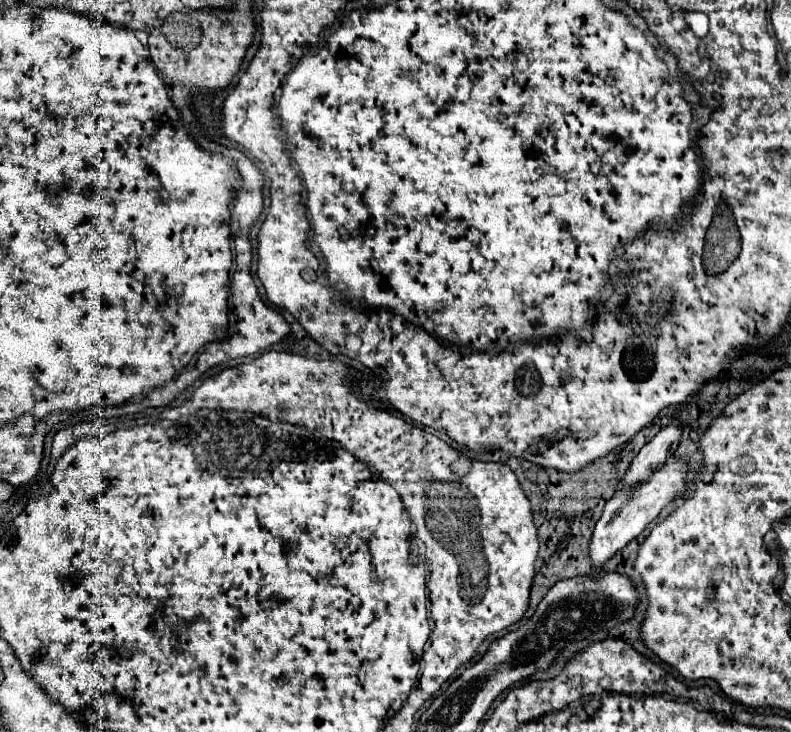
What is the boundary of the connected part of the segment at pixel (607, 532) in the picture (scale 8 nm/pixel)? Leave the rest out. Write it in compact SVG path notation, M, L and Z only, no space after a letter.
M669 458L667 464L661 470L655 470L655 474L641 484L637 490L633 492L617 492L607 504L605 510L599 518L599 522L595 524L595 532L591 536L591 544L589 544L589 556L591 556L591 566L595 570L601 570L605 566L605 562L623 546L627 546L633 538L637 538L645 526L655 520L659 516L659 512L675 498L675 496L683 496L685 490L685 464L677 458Z

